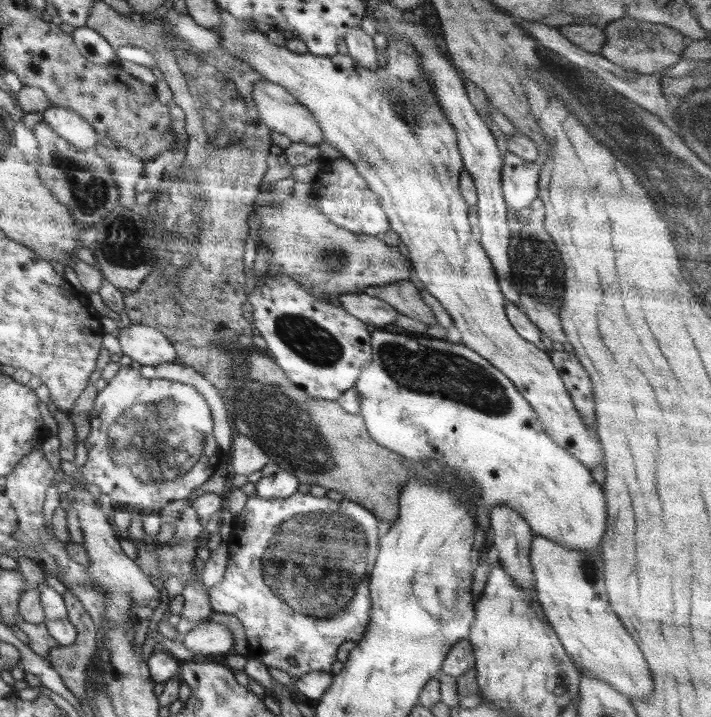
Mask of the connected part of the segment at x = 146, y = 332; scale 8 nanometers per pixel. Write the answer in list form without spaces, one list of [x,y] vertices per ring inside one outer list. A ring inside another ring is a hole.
[[[131,324],[122,327],[117,339],[122,354],[142,365],[162,365],[174,362],[176,358],[175,347],[167,336],[151,326]]]

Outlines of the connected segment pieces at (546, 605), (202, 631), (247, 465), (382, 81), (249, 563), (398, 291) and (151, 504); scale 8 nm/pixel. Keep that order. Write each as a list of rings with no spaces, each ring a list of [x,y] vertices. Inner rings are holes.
[[[533,535],[529,559],[535,588],[547,621],[581,674],[604,679],[614,690],[633,700],[652,694],[652,674],[634,639],[609,603],[601,549],[570,550],[553,540]]]
[[[205,620],[187,634],[184,634],[182,642],[191,650],[198,659],[202,656],[232,653],[234,639],[232,632],[222,623]]]
[[[234,435],[234,440],[228,448],[232,451],[230,463],[235,474],[250,475],[262,471],[262,468],[270,463],[262,448],[246,436]]]
[[[220,6],[218,9],[222,24],[210,29],[223,38],[222,48],[229,54],[238,55],[244,63],[257,70],[262,78],[283,86],[295,96],[316,119],[324,140],[353,162],[370,191],[378,195],[390,228],[408,246],[409,260],[417,277],[453,318],[453,325],[462,335],[460,343],[491,362],[513,382],[516,390],[538,414],[542,431],[560,448],[568,450],[568,454],[589,469],[605,463],[605,453],[597,431],[584,425],[584,419],[576,411],[549,354],[542,347],[522,338],[508,320],[505,296],[498,284],[493,264],[482,245],[472,238],[468,221],[469,206],[459,190],[459,176],[464,168],[456,131],[448,117],[445,117],[435,90],[421,67],[420,56],[410,41],[390,37],[385,53],[388,61],[384,66],[378,65],[374,70],[368,70],[348,54],[337,53],[330,57],[294,54],[286,47],[272,44],[265,33],[253,27],[254,22],[233,17]]]
[[[298,491],[284,498],[262,498],[256,494],[251,495],[247,498],[243,510],[236,514],[234,518],[232,532],[227,542],[229,557],[223,579],[208,589],[211,607],[216,612],[224,612],[226,615],[233,614],[236,618],[240,619],[246,631],[250,656],[258,658],[258,660],[267,667],[272,666],[284,670],[284,672],[287,672],[288,675],[295,680],[309,674],[309,672],[324,671],[328,673],[331,666],[337,660],[338,647],[347,640],[353,640],[354,642],[360,641],[365,635],[367,626],[369,625],[370,609],[372,606],[370,591],[368,590],[369,574],[373,569],[379,551],[380,523],[379,518],[375,514],[372,514],[371,510],[365,509],[361,504],[351,501],[346,497],[342,500],[331,500],[327,495],[316,497],[309,492],[299,493]],[[310,538],[316,538],[316,542],[324,542],[324,550],[320,550],[320,548],[310,548]],[[330,550],[332,550],[334,558],[338,558],[340,562],[330,564],[330,558],[308,560],[308,558],[320,558],[320,554],[330,554]],[[288,658],[294,658],[296,664],[290,664]]]
[[[398,281],[387,285],[368,286],[363,290],[370,296],[392,305],[399,314],[425,322],[429,326],[437,324],[436,317],[420,296],[419,289],[412,281]]]
[[[121,367],[113,378],[107,380],[106,387],[101,392],[98,392],[96,399],[93,402],[94,408],[88,414],[91,422],[91,434],[84,441],[86,452],[88,452],[88,460],[80,470],[82,471],[82,478],[86,484],[96,485],[101,492],[108,494],[113,502],[120,502],[120,504],[132,505],[134,509],[139,509],[142,513],[157,513],[173,500],[184,500],[189,498],[192,492],[210,480],[216,471],[216,467],[220,465],[223,457],[224,446],[216,443],[213,436],[213,420],[211,410],[206,404],[202,394],[194,388],[191,384],[182,384],[181,382],[174,382],[173,380],[166,380],[165,378],[142,378],[139,370],[133,367]]]

